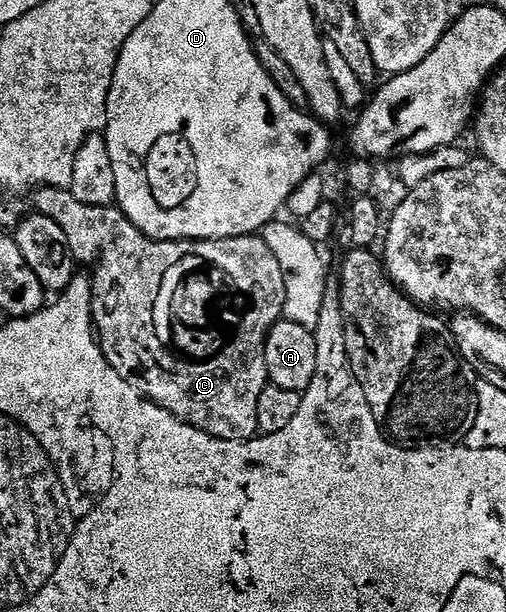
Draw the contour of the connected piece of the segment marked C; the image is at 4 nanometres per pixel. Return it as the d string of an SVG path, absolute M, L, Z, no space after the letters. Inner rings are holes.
M39 187L33 196L34 204L38 207L35 209L41 215L52 218L52 222L56 222L60 230L64 230L66 245L70 247L70 254L75 261L79 265L94 264L90 289L90 314L93 327L96 329L96 339L106 356L106 361L118 372L129 374L131 377L146 376L145 395L158 402L168 402L170 412L186 424L196 426L202 432L207 432L209 436L215 436L217 440L255 439L258 432L256 402L262 389L268 384L268 377L262 363L262 346L266 333L282 316L282 272L278 269L277 258L272 254L272 250L268 250L261 235L237 236L227 240L152 240L142 233L117 206L105 208L76 202L72 193L64 188Z

